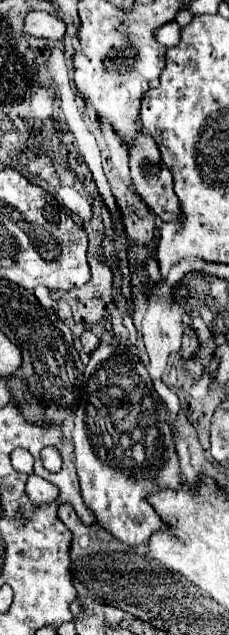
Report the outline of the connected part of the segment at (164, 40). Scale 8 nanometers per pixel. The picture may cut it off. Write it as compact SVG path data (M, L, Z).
M173 20L162 25L162 27L158 27L158 29L156 29L156 39L158 39L160 45L164 45L164 47L178 45L178 39L180 39L180 25Z

